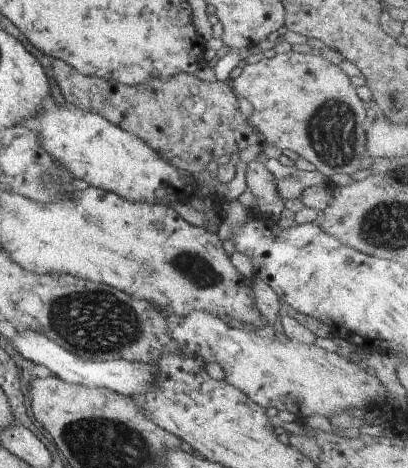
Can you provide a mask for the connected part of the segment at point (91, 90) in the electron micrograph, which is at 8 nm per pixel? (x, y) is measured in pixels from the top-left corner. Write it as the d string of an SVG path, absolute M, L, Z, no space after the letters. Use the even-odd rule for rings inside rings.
M51 60L55 81L67 105L89 111L135 134L179 171L198 172L223 155L240 153L250 145L262 146L259 133L239 110L239 101L230 82L201 80L180 73L171 81L150 78L141 85L123 85L105 78L83 76L68 63Z

